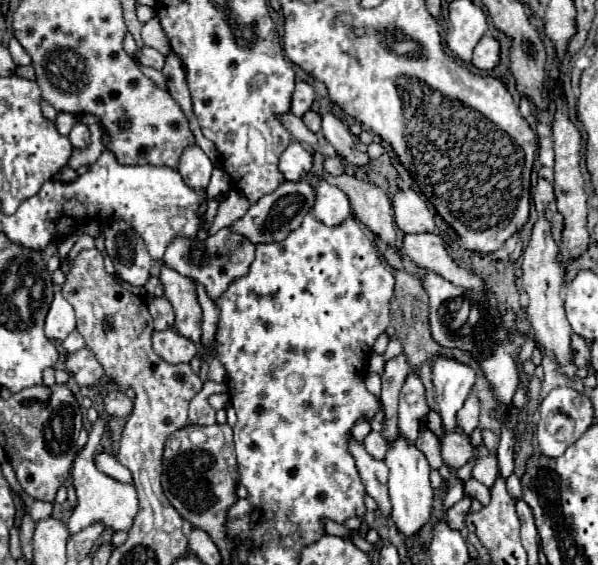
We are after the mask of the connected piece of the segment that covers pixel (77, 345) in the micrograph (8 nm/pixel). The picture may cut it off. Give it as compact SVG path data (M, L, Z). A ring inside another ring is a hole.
M71 332L71 334L63 340L63 348L65 348L67 352L81 350L81 348L85 348L85 340L83 340L83 336L81 336L79 332Z

